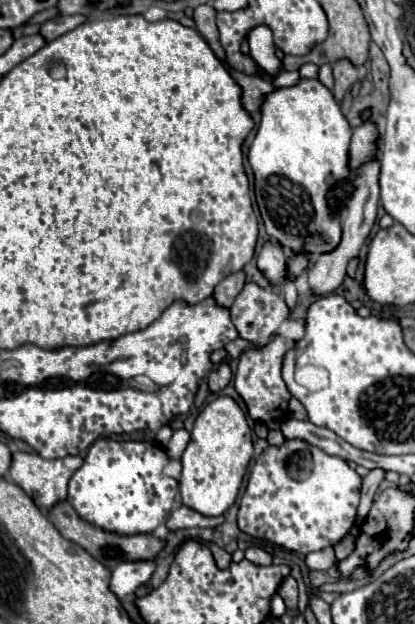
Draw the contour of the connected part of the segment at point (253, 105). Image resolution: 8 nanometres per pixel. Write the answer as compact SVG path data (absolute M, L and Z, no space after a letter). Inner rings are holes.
M229 69L231 77L235 79L235 83L241 87L241 105L249 115L259 113L259 107L263 103L263 97L273 91L273 85L265 79L261 79L259 75L247 75L235 69Z

